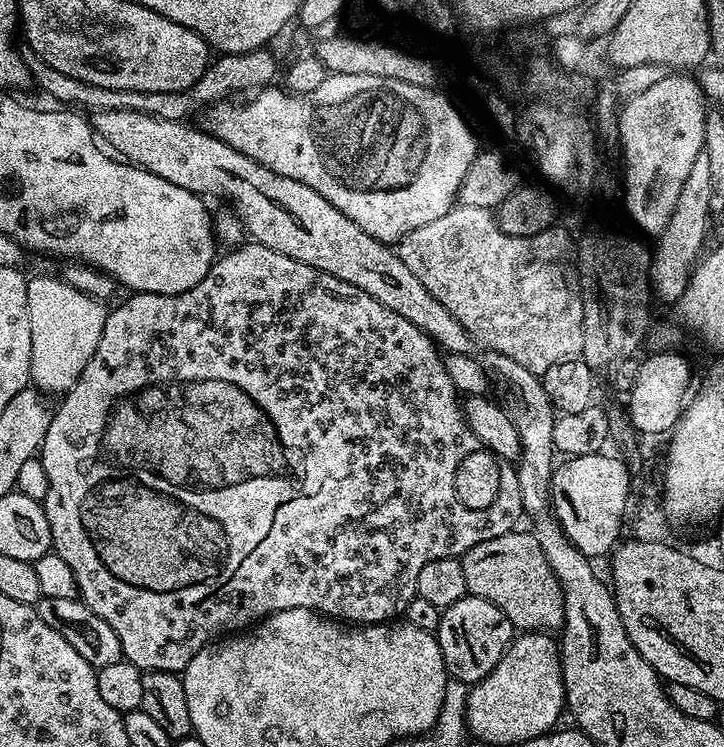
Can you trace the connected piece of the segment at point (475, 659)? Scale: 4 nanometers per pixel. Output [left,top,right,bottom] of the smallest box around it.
[434,594,514,686]

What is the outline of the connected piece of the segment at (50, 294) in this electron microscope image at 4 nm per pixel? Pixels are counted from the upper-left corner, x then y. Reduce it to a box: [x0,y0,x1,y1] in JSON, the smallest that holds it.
[28,279,106,393]

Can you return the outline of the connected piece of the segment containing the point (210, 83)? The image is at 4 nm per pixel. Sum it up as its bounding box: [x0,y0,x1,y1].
[29,49,276,121]

